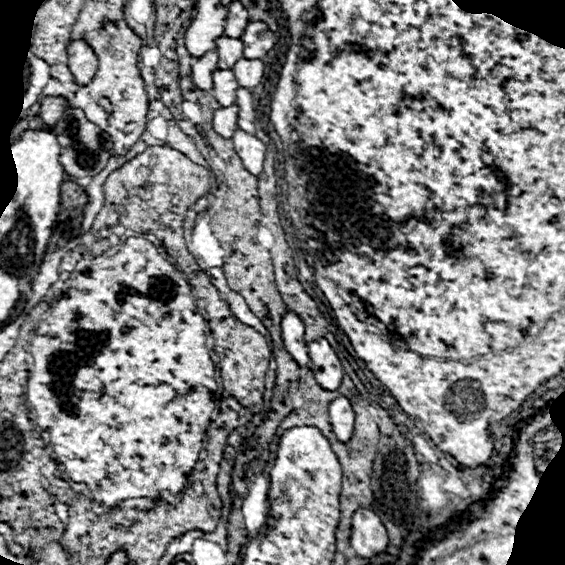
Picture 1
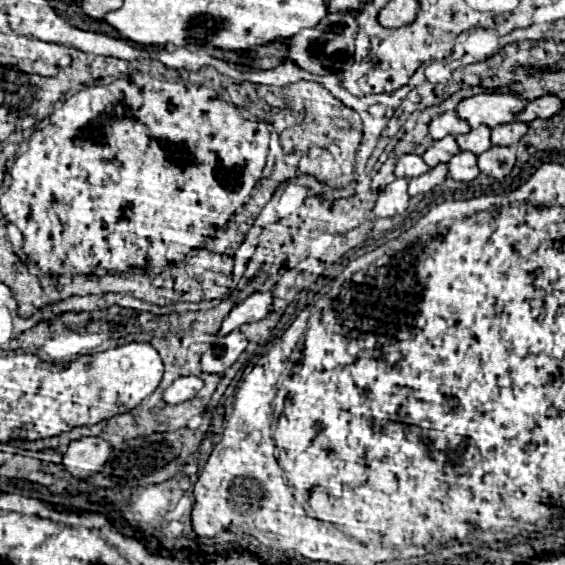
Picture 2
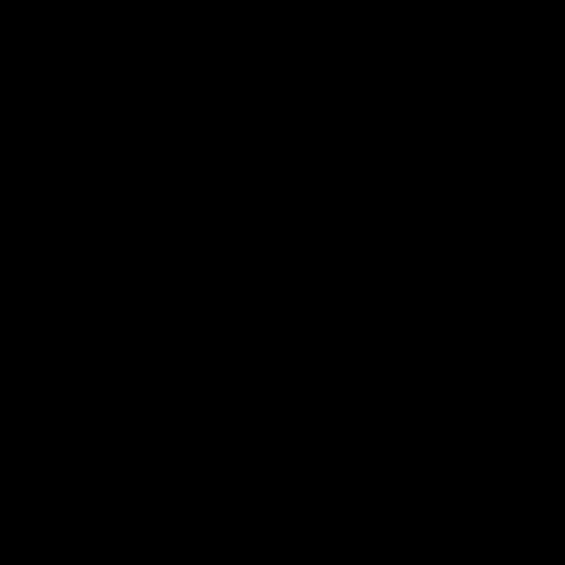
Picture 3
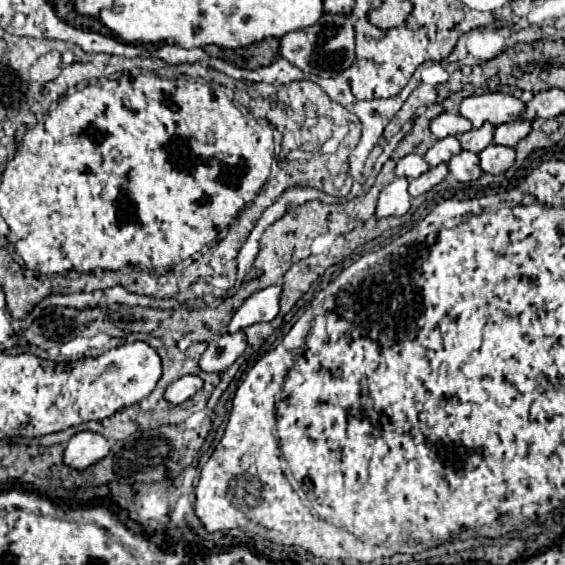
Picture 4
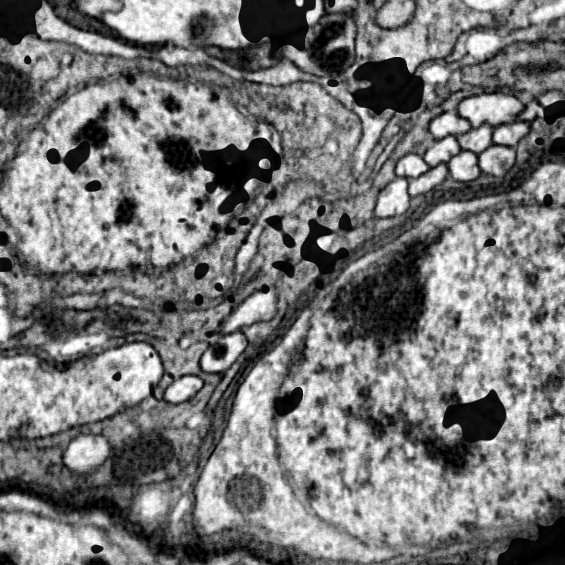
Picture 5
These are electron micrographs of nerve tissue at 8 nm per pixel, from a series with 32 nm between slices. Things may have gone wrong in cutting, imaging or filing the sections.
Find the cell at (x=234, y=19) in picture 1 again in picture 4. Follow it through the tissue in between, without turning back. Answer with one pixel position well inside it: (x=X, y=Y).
(x=509, y=134)

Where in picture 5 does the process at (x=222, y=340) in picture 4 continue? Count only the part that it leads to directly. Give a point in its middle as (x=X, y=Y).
(x=216, y=361)

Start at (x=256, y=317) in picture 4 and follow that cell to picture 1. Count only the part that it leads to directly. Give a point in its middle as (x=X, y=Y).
(x=293, y=335)

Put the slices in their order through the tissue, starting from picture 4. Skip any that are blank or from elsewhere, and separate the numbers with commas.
4, 5, 2, 1

